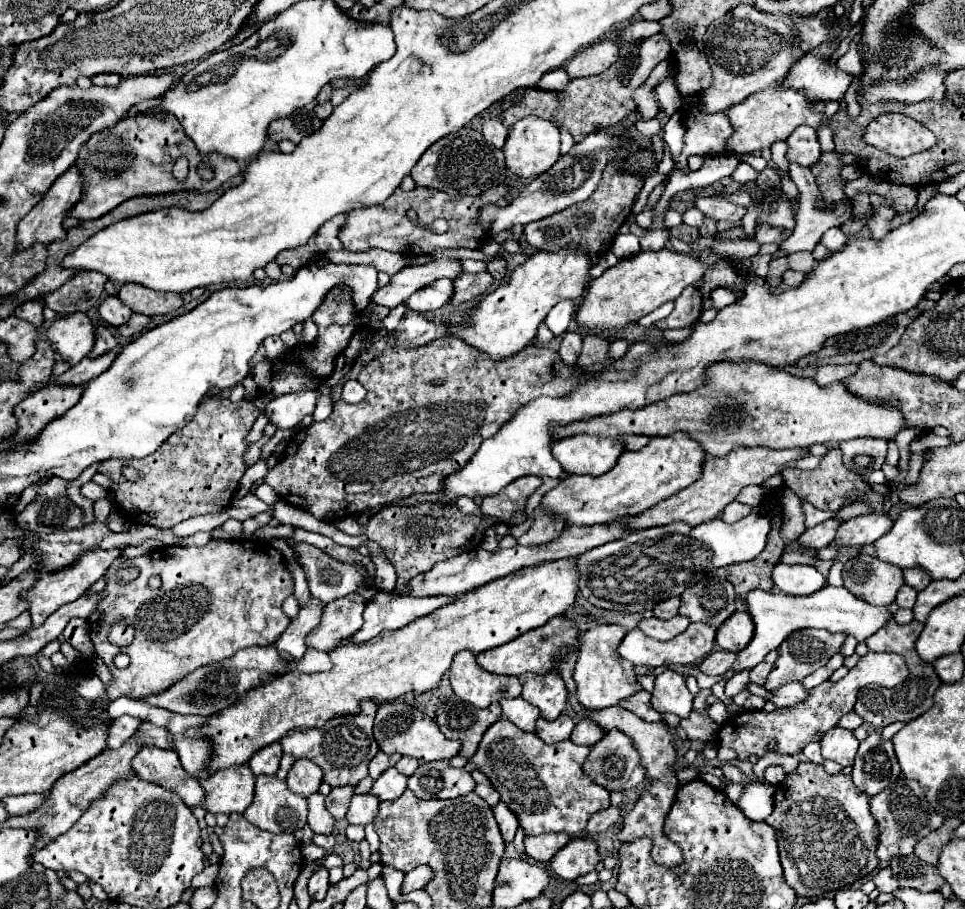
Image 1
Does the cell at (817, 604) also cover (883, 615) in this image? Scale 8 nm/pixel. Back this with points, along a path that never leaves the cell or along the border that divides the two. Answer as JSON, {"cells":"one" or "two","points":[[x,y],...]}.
{"cells":"one","points":[[832,610],[853,619]]}

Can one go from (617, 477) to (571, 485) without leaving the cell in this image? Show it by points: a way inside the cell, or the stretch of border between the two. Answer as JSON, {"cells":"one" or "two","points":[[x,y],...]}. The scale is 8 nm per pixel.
{"cells":"one","points":[[599,492]]}

